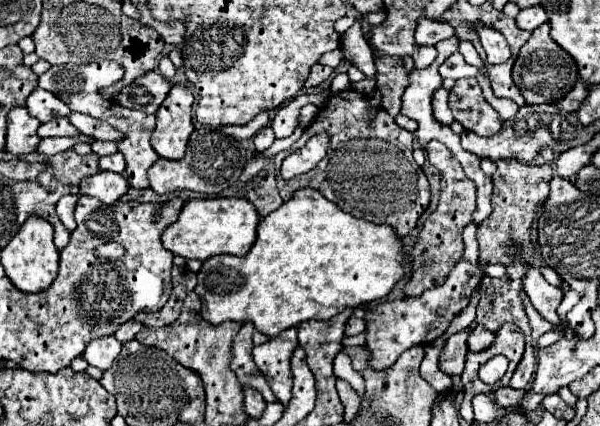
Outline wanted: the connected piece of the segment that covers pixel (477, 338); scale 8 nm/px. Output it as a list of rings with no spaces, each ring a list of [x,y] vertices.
[[[478,325],[478,327],[470,333],[470,337],[468,337],[468,349],[474,351],[474,353],[484,351],[484,349],[488,349],[488,347],[492,345],[492,341],[494,341],[494,333],[490,333],[490,331],[484,329],[482,325]]]

